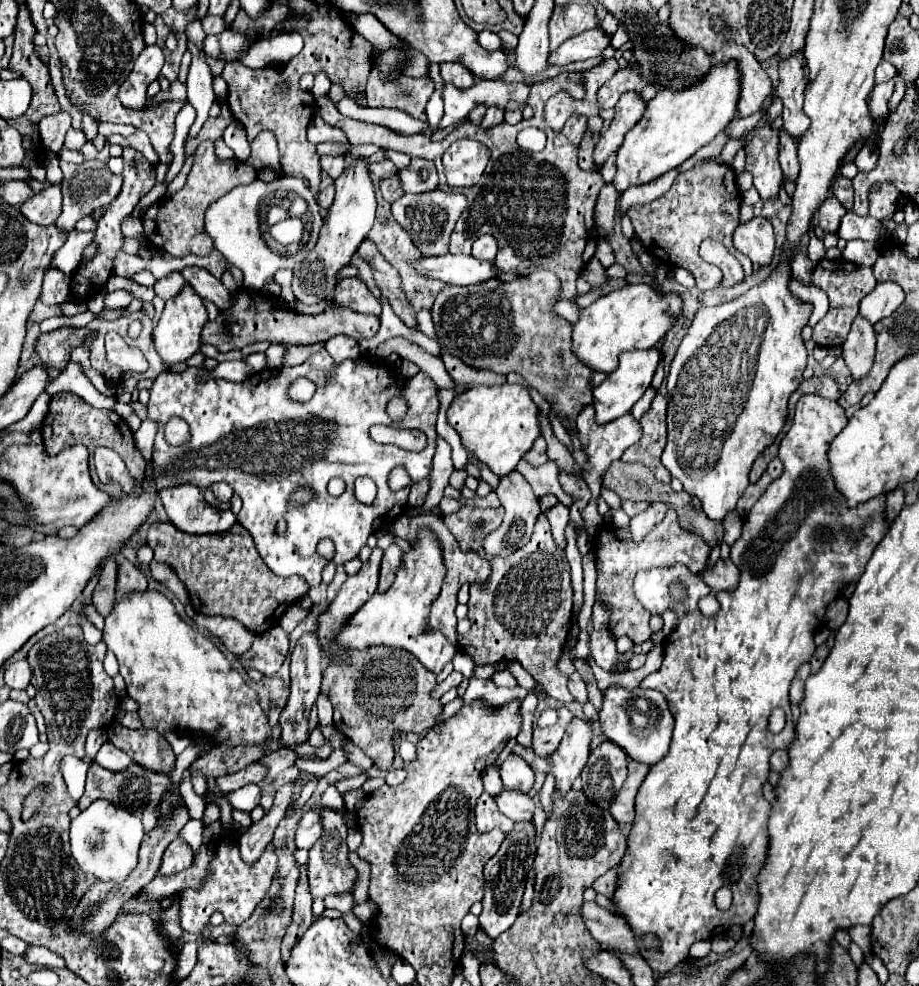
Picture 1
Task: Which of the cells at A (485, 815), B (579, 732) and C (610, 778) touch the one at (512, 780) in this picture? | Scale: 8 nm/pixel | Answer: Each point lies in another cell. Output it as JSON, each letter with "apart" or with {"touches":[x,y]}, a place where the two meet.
{"A":"apart","B":{"touches":[525,760]},"C":"apart"}

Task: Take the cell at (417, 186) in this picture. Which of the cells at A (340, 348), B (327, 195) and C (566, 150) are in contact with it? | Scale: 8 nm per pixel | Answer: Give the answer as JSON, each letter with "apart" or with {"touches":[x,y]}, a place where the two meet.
{"A":"apart","B":"apart","C":{"touches":[433,165]}}

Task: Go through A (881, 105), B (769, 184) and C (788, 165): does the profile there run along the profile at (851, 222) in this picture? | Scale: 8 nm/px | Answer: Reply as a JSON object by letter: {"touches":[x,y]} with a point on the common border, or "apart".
{"A":"apart","B":"apart","C":"apart"}

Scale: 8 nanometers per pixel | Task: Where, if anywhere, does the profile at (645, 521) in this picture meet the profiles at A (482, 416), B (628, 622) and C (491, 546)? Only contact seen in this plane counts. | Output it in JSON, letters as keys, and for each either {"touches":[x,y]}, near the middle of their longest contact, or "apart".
{"A":"apart","B":{"touches":[648,531]},"C":"apart"}

